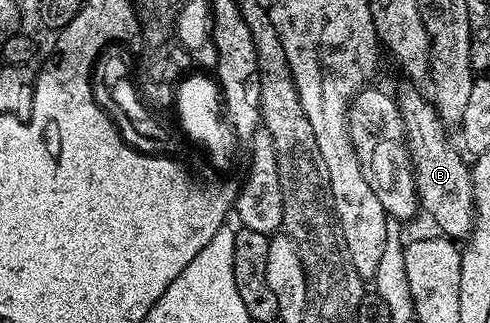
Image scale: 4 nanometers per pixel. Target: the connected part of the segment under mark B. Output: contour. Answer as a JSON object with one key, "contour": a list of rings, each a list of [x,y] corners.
{"contour":[[[406,85],[396,91],[400,117],[404,121],[406,144],[410,163],[414,167],[414,180],[418,190],[420,207],[430,214],[430,219],[439,227],[447,239],[466,241],[474,229],[474,197],[471,164],[462,160],[463,152],[450,144],[448,128],[438,116],[433,104],[420,92],[417,86]]]}

